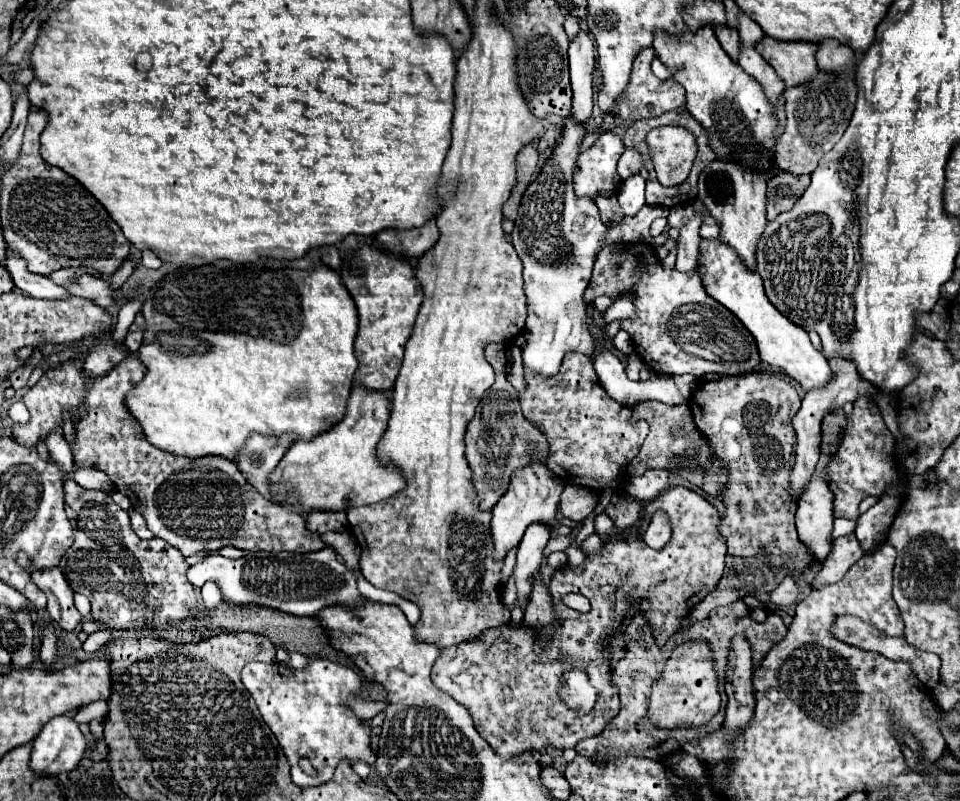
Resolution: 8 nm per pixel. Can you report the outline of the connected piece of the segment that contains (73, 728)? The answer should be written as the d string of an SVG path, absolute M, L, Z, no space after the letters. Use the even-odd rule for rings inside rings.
M57 715L33 741L31 767L41 775L57 775L73 771L83 753L87 751L87 739L71 715Z

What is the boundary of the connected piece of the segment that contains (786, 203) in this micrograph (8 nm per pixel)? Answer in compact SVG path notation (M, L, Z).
M781 173L767 183L767 219L773 221L779 213L789 211L809 187L809 175Z

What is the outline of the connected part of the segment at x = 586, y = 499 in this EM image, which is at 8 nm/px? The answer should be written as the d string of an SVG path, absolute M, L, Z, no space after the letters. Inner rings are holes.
M567 485L559 499L559 513L565 519L577 523L585 521L585 517L589 517L595 507L597 507L597 497L589 489L577 485Z

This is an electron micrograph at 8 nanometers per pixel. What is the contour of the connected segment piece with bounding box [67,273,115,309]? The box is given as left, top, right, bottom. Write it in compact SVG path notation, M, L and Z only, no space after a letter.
M85 273L85 275L79 277L77 283L69 285L67 289L73 291L75 297L91 299L91 301L95 301L97 305L101 305L105 309L115 305L115 291L109 287L109 279L107 277Z

